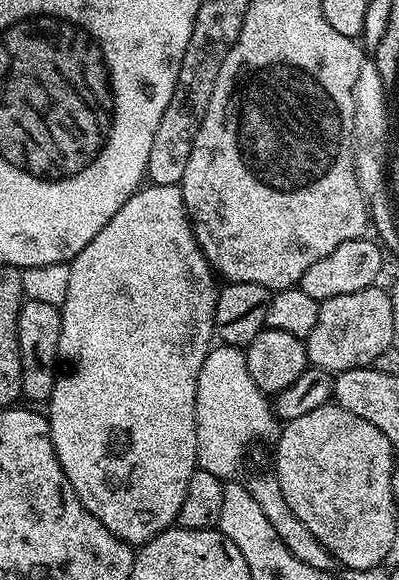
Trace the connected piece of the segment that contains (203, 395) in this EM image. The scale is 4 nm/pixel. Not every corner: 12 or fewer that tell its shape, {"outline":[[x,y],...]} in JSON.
{"outline":[[215,345],[197,377],[198,470],[234,480],[276,434],[244,348]]}

